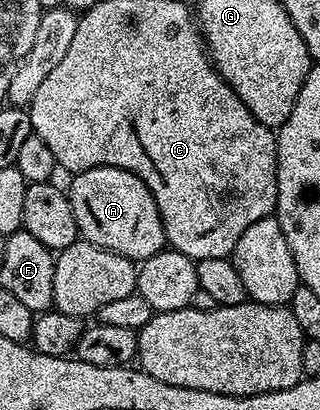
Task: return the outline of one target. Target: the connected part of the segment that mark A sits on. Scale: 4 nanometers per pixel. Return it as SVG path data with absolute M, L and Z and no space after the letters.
M100 166L72 175L71 181L67 193L75 212L78 235L84 241L127 256L138 264L166 249L165 229L155 196L151 196L147 184L143 184L139 176L123 168Z

